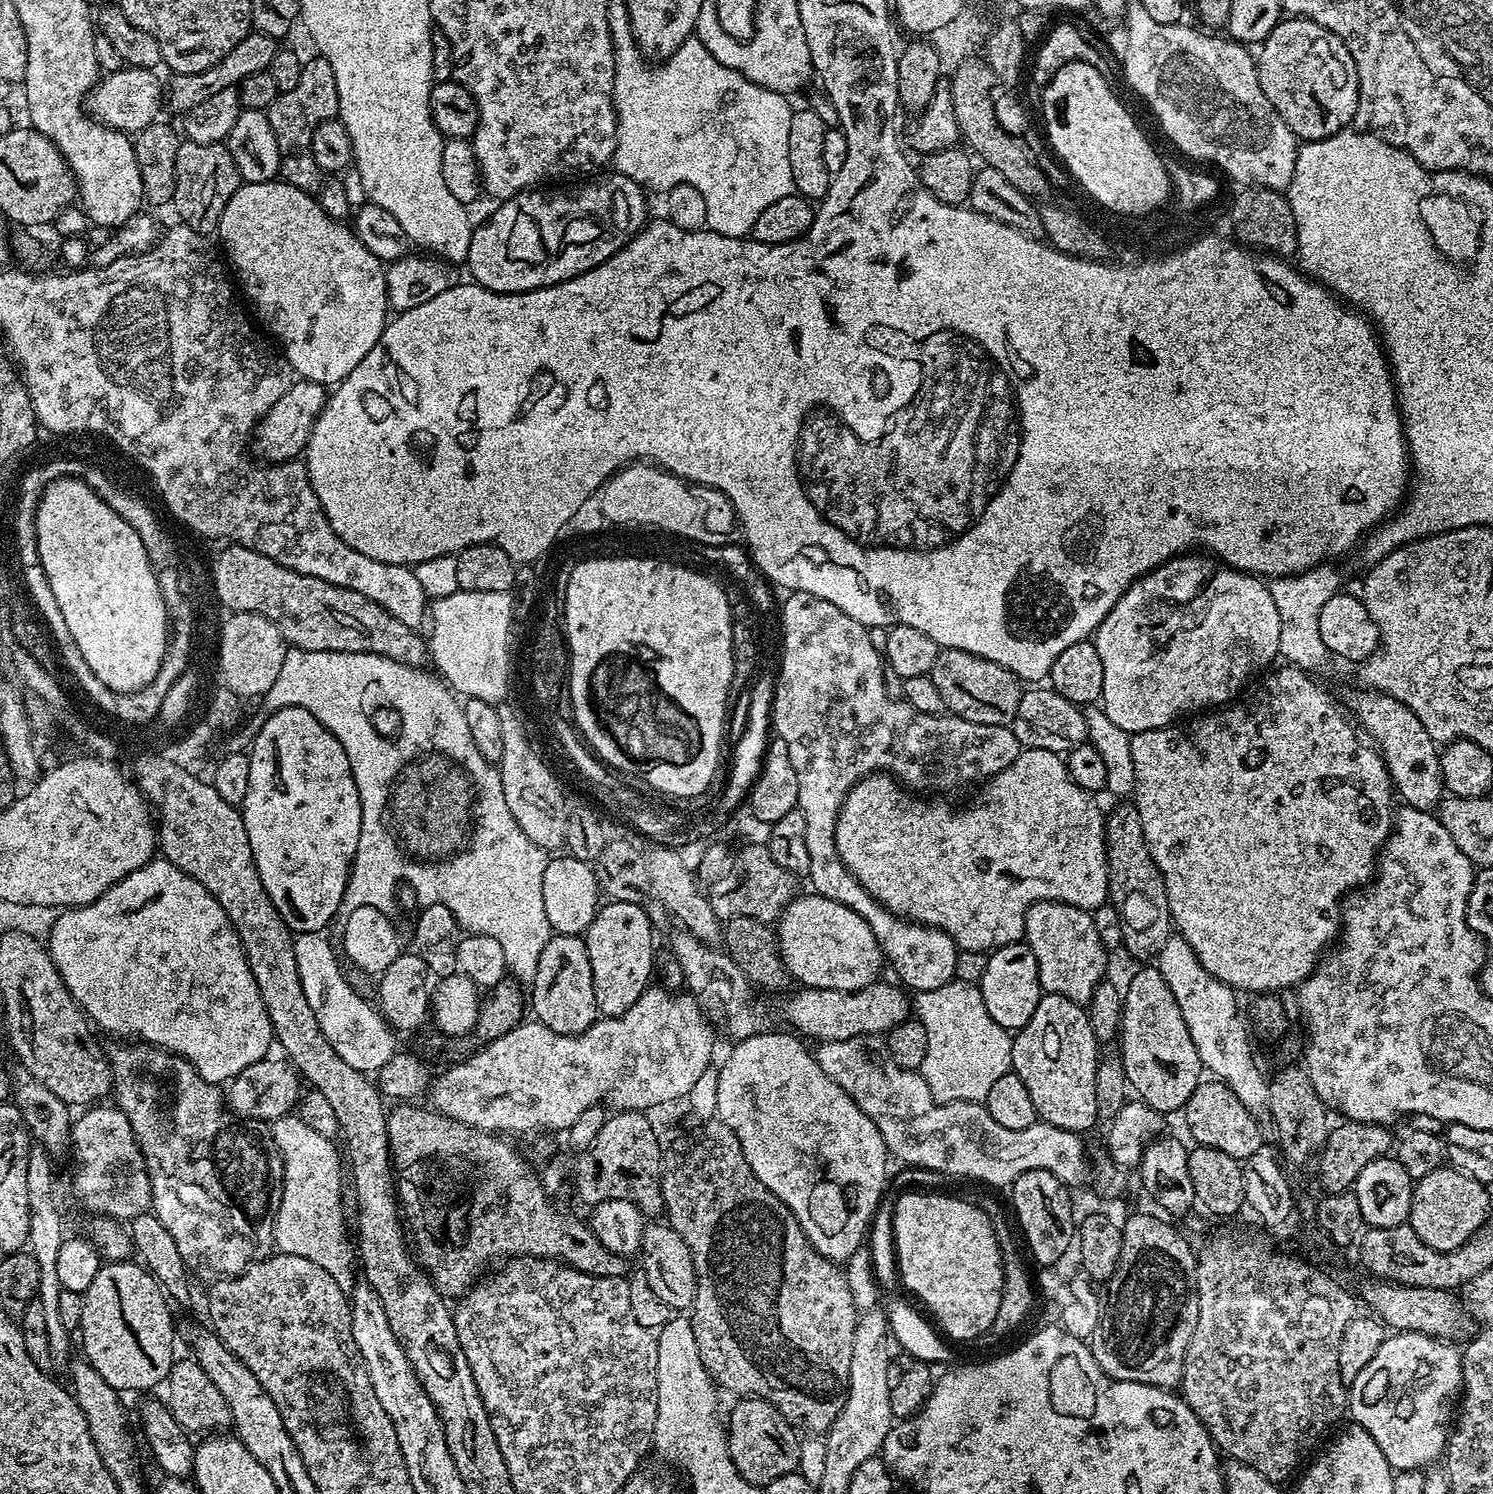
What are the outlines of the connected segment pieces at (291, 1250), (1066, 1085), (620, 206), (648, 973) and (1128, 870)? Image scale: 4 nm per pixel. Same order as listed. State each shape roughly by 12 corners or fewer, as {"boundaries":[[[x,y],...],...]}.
{"boundaries":[[[296,1114],[284,1156],[275,1247],[351,1293],[341,1149]],[[1041,995],[1011,1071],[1045,1124],[1097,1127],[1087,1011]],[[619,174],[499,201],[466,267],[529,292],[606,263],[649,219]],[[604,902],[583,933],[596,1011],[621,1016],[652,976],[652,920]],[[1135,803],[1104,821],[1108,895],[1124,944],[1155,957],[1174,934]]]}

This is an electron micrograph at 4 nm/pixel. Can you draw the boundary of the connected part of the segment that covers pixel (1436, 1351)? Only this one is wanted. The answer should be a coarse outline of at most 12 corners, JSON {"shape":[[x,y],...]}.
{"shape":[[1397,1331],[1347,1411],[1394,1470],[1445,1455],[1462,1352]]}

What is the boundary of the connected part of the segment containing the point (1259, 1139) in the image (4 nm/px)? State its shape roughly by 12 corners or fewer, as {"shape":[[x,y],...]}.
{"shape":[[1223,1080],[1184,1104],[1197,1145],[1239,1162],[1265,1147],[1259,1119]]}

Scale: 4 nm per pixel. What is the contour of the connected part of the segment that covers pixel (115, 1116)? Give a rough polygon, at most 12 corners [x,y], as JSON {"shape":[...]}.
{"shape":[[119,1108],[72,1122],[80,1200],[131,1222],[152,1207],[144,1155]]}

